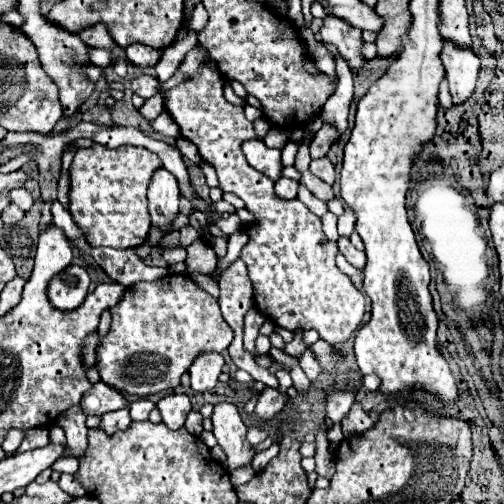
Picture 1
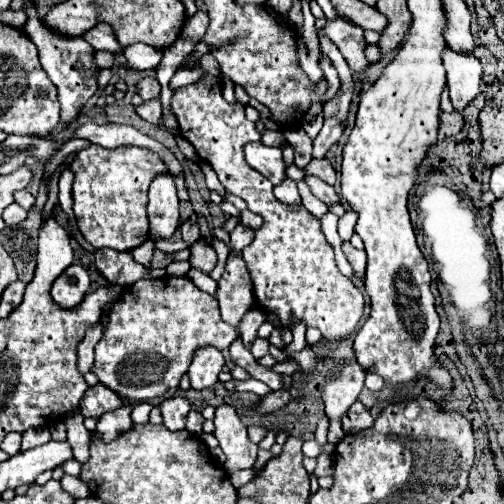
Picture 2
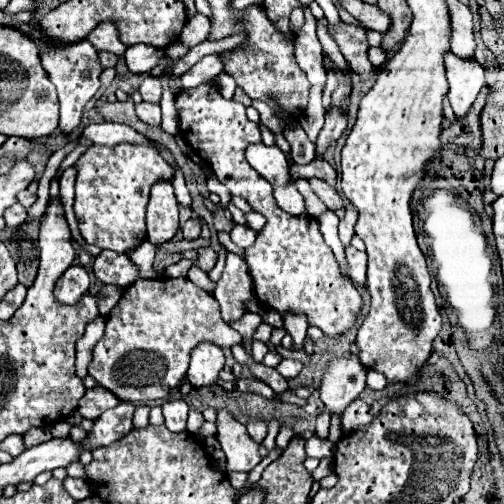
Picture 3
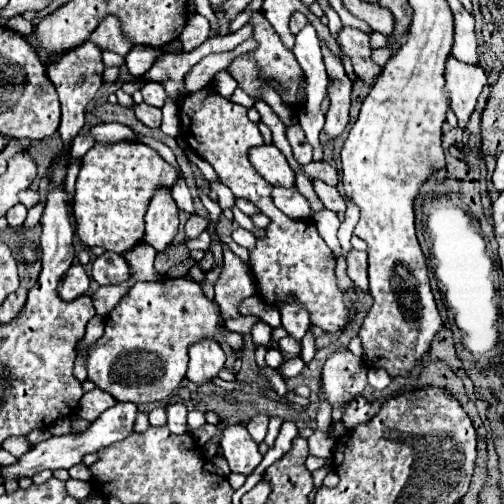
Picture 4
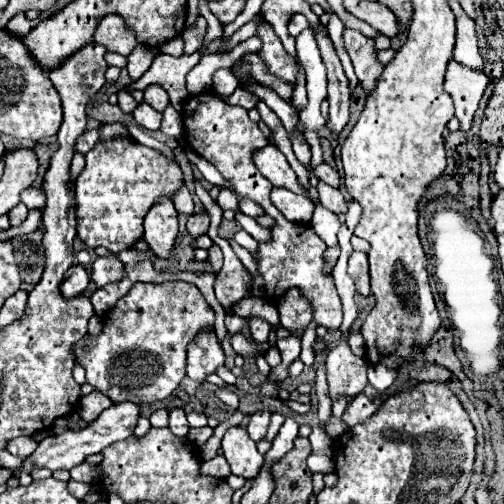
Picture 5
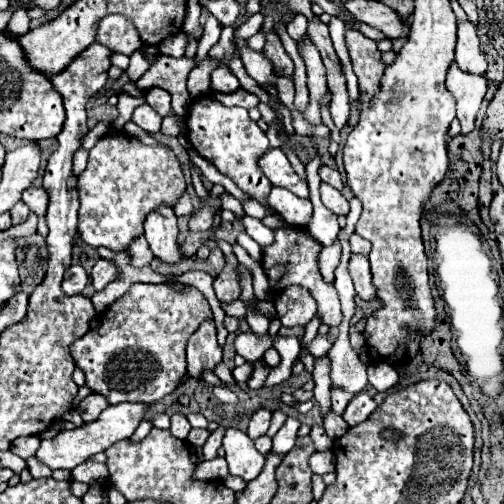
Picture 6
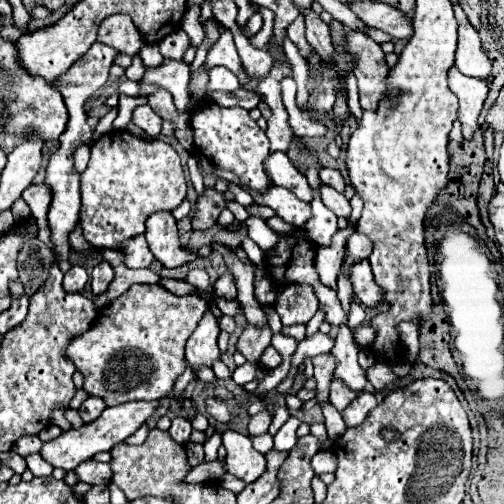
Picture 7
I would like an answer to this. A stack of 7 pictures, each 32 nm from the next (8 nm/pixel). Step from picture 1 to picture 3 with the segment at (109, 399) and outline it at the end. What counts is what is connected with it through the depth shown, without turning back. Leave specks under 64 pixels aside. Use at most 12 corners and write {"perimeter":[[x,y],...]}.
{"perimeter":[[96,386],[82,396],[78,412],[96,420],[118,404],[112,392]]}

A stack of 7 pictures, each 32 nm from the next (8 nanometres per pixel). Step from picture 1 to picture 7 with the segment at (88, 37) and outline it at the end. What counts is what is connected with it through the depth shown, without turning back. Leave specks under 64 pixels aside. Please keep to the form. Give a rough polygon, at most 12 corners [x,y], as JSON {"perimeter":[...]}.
{"perimeter":[[128,16],[100,24],[98,42],[136,56],[144,38]]}

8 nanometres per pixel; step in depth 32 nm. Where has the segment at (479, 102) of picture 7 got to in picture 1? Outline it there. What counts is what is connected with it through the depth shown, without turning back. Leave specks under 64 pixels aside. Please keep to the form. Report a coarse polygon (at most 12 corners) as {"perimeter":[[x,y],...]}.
{"perimeter":[[444,42],[442,62],[454,104],[476,90],[480,58]]}

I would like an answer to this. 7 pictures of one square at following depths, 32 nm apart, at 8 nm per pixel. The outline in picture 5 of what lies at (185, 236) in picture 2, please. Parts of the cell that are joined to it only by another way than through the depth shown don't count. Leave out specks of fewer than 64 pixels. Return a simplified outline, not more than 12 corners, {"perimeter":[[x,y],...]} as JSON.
{"perimeter":[[208,212],[188,218],[190,234],[206,234],[210,226]]}

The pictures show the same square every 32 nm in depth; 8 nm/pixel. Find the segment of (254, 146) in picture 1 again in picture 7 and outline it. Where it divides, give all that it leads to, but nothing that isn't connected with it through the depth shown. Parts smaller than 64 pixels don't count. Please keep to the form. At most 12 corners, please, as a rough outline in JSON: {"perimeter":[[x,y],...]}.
{"perimeter":[[274,152],[264,162],[276,186],[288,188],[302,202],[314,192],[286,154]]}

